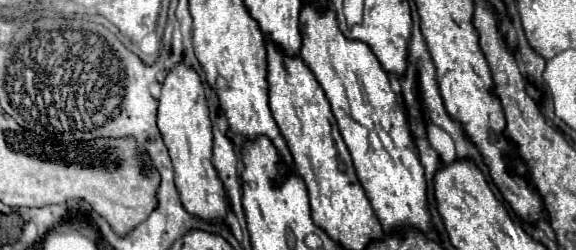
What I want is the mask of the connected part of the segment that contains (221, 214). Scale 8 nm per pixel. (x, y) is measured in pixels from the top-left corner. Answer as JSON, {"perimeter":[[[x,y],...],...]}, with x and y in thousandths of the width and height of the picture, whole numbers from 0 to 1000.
{"perimeter":[[[306,256],[281,336],[281,384],[274,408],[274,512],[302,656],[302,728],[316,824],[347,880],[368,896],[389,888],[396,816],[385,720],[368,664],[368,496],[347,304],[319,256]]]}

